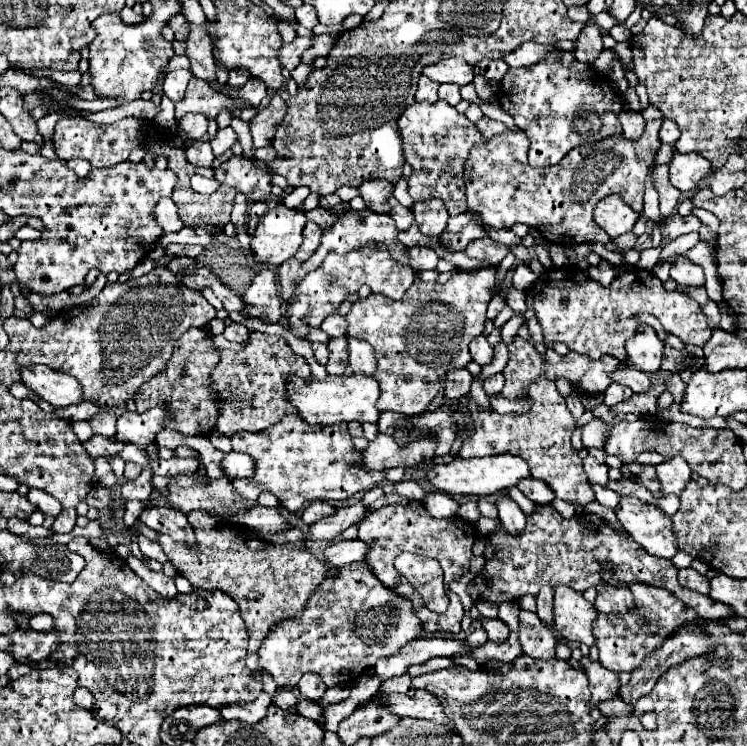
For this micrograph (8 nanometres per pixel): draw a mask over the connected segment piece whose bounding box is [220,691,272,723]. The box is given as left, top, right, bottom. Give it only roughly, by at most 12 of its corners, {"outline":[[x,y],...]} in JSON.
{"outline":[[262,691],[256,701],[220,707],[224,721],[258,723],[272,697]]}

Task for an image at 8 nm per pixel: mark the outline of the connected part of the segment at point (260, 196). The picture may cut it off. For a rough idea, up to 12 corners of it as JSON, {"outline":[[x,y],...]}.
{"outline":[[230,157],[214,177],[250,203],[270,197],[270,175],[248,157]]}

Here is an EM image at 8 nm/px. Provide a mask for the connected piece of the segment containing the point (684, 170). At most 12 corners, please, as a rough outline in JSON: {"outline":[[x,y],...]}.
{"outline":[[678,153],[670,161],[670,183],[692,191],[712,167],[694,153]]}

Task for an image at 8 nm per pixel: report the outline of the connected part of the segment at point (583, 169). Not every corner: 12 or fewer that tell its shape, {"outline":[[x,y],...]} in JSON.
{"outline":[[662,119],[636,143],[580,145],[528,165],[524,131],[474,147],[468,209],[552,244],[600,242],[594,207],[642,213]]}

